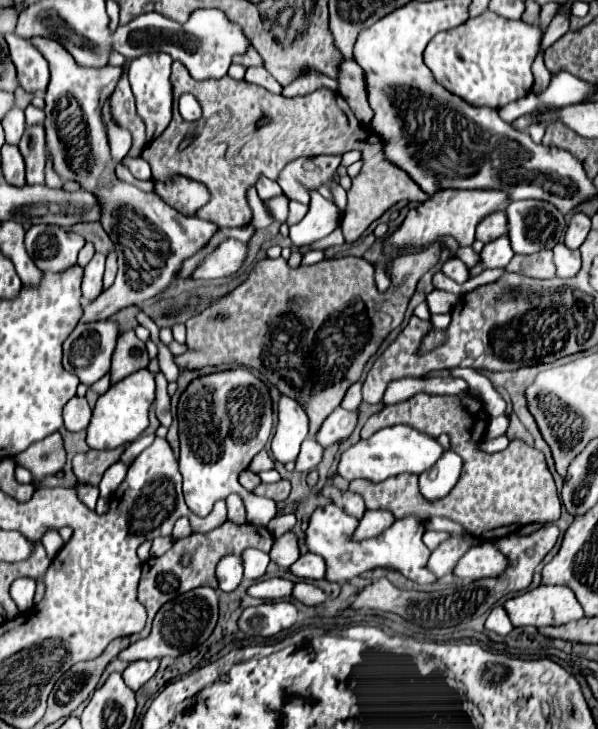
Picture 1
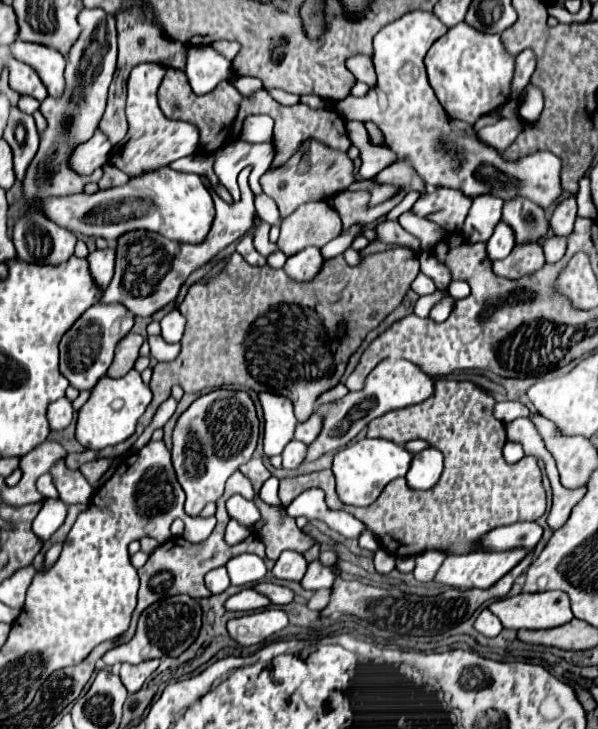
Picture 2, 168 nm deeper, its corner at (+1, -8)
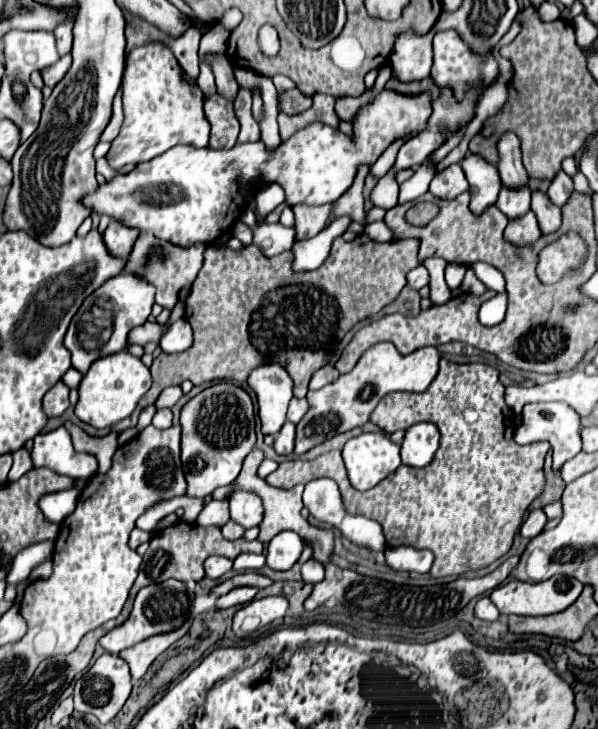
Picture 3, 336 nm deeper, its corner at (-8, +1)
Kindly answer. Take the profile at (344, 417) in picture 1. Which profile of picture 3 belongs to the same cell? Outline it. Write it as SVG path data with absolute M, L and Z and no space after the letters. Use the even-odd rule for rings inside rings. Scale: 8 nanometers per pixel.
M292 398L292 400L290 400L290 404L288 404L286 418L288 418L290 422L294 422L294 424L296 424L296 422L298 422L298 418L302 418L306 410L308 410L308 402L306 402L306 398L302 398L302 400Z

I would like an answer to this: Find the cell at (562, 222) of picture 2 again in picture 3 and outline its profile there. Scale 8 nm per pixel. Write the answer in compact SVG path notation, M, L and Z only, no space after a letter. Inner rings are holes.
M560 172L560 174L556 174L556 178L552 178L546 194L548 194L548 198L550 198L556 206L562 206L562 204L570 198L572 190L574 190L574 186L572 186L570 176L564 174L564 172Z

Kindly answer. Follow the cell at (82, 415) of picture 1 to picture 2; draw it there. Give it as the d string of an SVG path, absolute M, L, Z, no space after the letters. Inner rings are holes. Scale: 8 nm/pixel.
M67 397L63 399L57 399L55 403L49 405L49 411L47 411L47 419L49 419L49 425L53 431L63 431L71 425L73 421L73 405Z

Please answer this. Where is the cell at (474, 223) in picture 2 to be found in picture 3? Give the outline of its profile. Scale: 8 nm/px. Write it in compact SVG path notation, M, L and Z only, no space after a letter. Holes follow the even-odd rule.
M466 154L460 166L470 184L470 196L472 196L470 210L474 214L480 214L498 200L498 192L502 186L498 170L496 166L488 164L482 156L476 154Z

